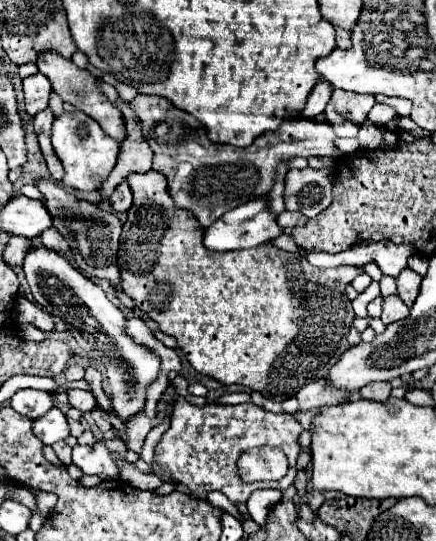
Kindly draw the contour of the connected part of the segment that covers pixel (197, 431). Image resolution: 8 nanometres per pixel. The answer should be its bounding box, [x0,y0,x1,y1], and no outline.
[156,401,302,503]

